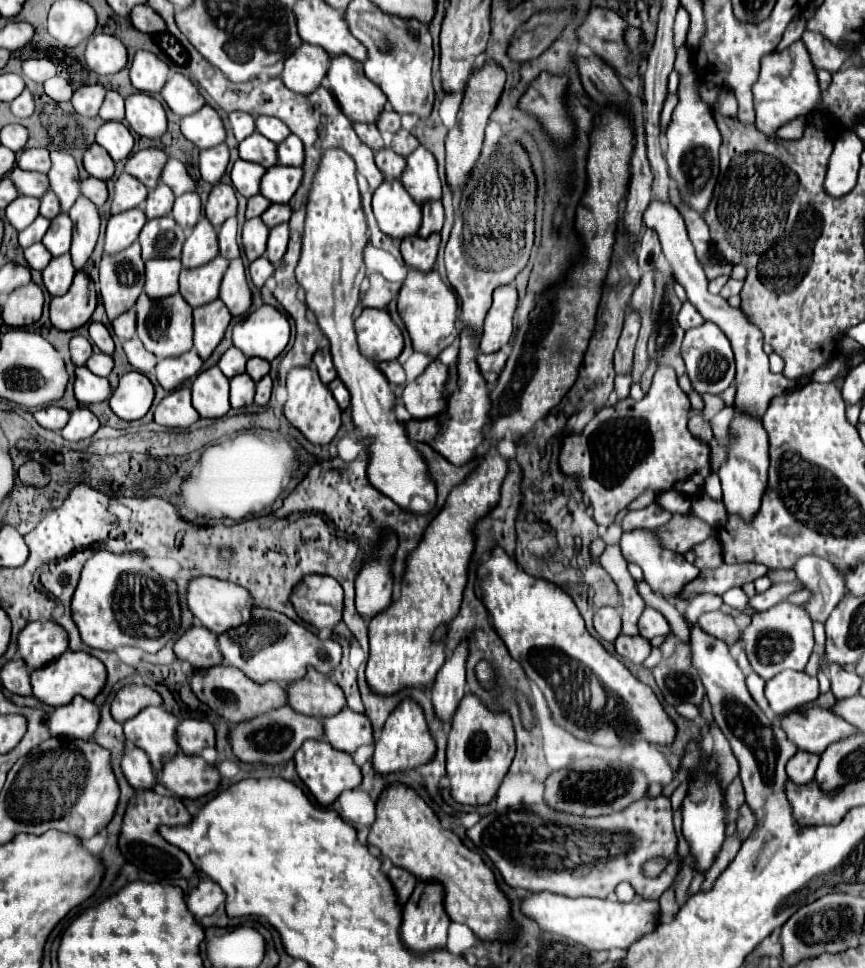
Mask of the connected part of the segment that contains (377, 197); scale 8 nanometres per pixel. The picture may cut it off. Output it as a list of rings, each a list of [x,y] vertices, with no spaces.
[[[385,181],[373,193],[373,213],[379,229],[397,241],[417,235],[421,225],[421,207],[399,181]]]

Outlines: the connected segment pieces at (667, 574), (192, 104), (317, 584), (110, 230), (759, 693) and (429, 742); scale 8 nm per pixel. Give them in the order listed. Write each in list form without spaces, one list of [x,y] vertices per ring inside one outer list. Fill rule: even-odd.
[[[633,529],[633,531],[623,531],[619,539],[621,553],[627,563],[635,563],[643,571],[643,581],[653,589],[659,591],[665,599],[677,599],[683,587],[699,575],[699,569],[693,563],[687,563],[681,553],[661,549],[661,543],[657,541],[655,533],[651,529]]]
[[[179,73],[171,75],[171,79],[161,91],[161,97],[169,105],[169,109],[179,117],[187,117],[205,105],[205,99],[197,91],[197,87],[185,75]]]
[[[307,575],[291,591],[291,603],[305,623],[333,629],[341,621],[343,589],[333,577]]]
[[[139,207],[113,215],[107,223],[105,253],[113,255],[113,253],[127,249],[139,237],[145,223],[147,223],[147,217],[145,217],[143,209],[139,209]]]
[[[751,673],[751,675],[747,677],[747,687],[749,687],[751,697],[757,701],[757,705],[759,705],[763,711],[767,711],[767,709],[769,709],[769,703],[767,703],[767,699],[765,699],[765,695],[763,695],[763,685],[765,685],[765,681],[763,681],[757,673]]]
[[[401,701],[395,711],[389,715],[377,743],[375,743],[375,755],[373,765],[377,773],[393,773],[393,771],[409,771],[417,769],[421,765],[427,765],[435,757],[435,741],[431,737],[431,731],[425,721],[425,713],[417,701]]]

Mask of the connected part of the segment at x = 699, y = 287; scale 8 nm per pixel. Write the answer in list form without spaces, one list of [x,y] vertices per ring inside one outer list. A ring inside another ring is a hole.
[[[653,201],[645,211],[643,223],[657,231],[663,255],[667,257],[675,279],[685,287],[687,299],[691,301],[691,305],[703,315],[705,321],[713,321],[715,325],[719,325],[719,329],[731,341],[731,347],[733,347],[733,353],[735,353],[735,365],[737,365],[737,373],[735,373],[735,387],[737,387],[735,405],[737,405],[737,409],[761,417],[773,397],[783,395],[787,391],[793,391],[799,383],[787,379],[785,375],[771,373],[769,371],[769,359],[767,359],[767,355],[763,351],[763,333],[747,319],[747,315],[741,309],[731,307],[721,295],[711,295],[707,291],[709,281],[707,281],[705,271],[701,269],[701,265],[699,265],[697,257],[695,257],[695,249],[693,249],[693,245],[691,245],[691,241],[687,237],[687,227],[685,227],[683,217],[677,211],[677,207]]]

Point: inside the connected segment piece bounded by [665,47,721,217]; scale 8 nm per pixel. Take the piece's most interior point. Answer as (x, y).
(693, 140)

